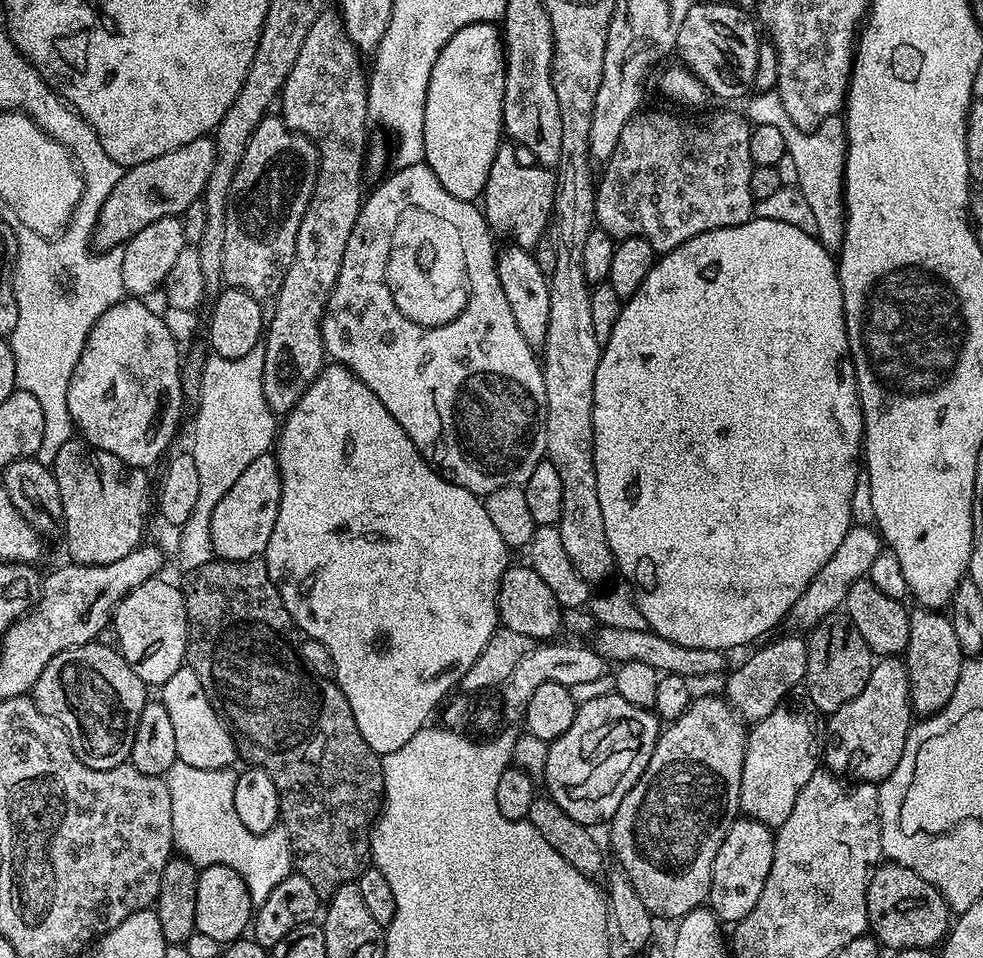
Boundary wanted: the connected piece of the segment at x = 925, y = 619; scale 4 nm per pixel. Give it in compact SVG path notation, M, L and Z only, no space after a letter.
M916 606L909 611L909 644L906 649L906 663L910 682L910 702L913 713L917 717L932 716L938 710L942 710L942 706L946 706L950 694L954 694L954 686L958 686L958 674L962 674L965 659L962 646L958 646L958 638L954 635L952 621L943 611L933 610L927 606Z

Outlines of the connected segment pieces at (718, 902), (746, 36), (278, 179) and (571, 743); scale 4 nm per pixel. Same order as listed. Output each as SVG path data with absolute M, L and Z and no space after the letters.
M737 818L733 820L718 854L714 854L714 866L710 878L710 894L707 903L716 919L728 926L735 926L758 903L762 886L766 886L766 874L770 874L770 862L774 862L776 837L773 829L762 822Z
M693 2L682 21L675 55L680 55L679 63L699 78L713 97L736 100L739 96L747 97L753 91L756 71L760 68L762 37L756 33L757 21L749 16L736 4Z
M276 114L258 122L242 154L242 162L230 182L226 214L226 238L222 254L223 283L248 292L258 301L275 297L294 258L298 226L316 185L320 152L316 143L295 132Z
M615 695L592 696L581 703L576 709L574 722L570 722L570 730L558 739L551 741L546 754L545 770L542 775L547 795L552 797L574 822L582 822L589 826L597 826L611 821L618 810L622 798L635 784L640 783L640 775L650 762L650 754L654 754L654 746L662 731L662 720L655 711L639 708L630 702L617 698Z

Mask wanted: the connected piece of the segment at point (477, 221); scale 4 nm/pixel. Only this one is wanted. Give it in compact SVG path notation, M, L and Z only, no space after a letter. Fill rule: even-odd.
M423 162L414 166L405 168L396 168L392 173L373 190L372 193L363 197L360 213L354 222L354 230L350 230L350 242L346 242L346 254L342 254L342 270L338 270L338 282L334 282L334 290L328 299L328 305L324 311L324 317L320 323L322 338L324 339L325 353L335 363L343 364L345 368L356 375L374 394L378 394L378 402L394 414L394 422L410 434L410 438L416 443L416 449L420 451L426 463L432 465L440 475L446 477L450 482L470 490L476 496L481 498L489 496L494 490L502 490L502 486L514 486L515 484L523 486L534 474L534 470L540 464L540 461L546 456L546 382L544 381L544 370L537 353L522 338L522 333L518 330L518 322L514 322L514 313L510 311L510 306L506 302L506 294L502 291L502 282L498 280L498 270L496 269L496 253L498 244L494 239L492 227L488 225L488 220L483 214L481 205L470 200L459 200L454 198L438 182L434 175L434 170ZM408 208L421 208L429 211L431 214L438 215L439 218L446 218L452 222L457 231L458 237L461 238L463 253L466 258L466 269L469 270L469 301L466 302L465 308L449 324L440 325L437 328L427 328L419 325L418 322L406 318L402 311L398 310L394 298L391 297L390 286L387 285L386 270L387 258L391 252L391 236L394 234L396 220Z

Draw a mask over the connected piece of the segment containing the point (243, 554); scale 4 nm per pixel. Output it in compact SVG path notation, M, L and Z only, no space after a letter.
M265 454L254 458L254 462L242 470L238 482L230 486L222 502L214 506L214 514L210 518L213 553L222 560L255 560L263 557L270 534L274 534L274 522L278 522L281 496L280 471L275 455Z

